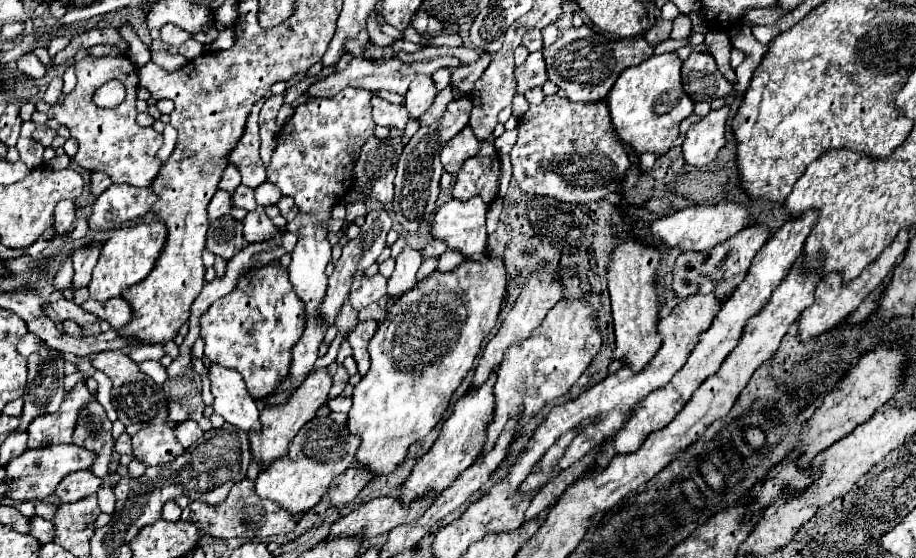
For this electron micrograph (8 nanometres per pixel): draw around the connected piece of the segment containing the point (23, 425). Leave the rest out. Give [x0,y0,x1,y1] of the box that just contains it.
[18,342,64,430]

